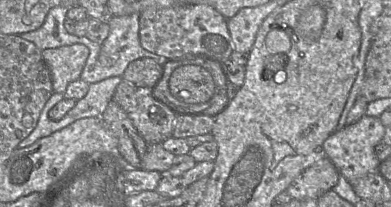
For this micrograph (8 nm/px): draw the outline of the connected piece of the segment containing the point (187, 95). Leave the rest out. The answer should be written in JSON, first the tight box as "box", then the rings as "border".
{"box":[169,65,215,104],"border":[[[198,65],[177,67],[169,78],[172,95],[187,104],[204,104],[214,96],[215,82],[211,73]]]}

